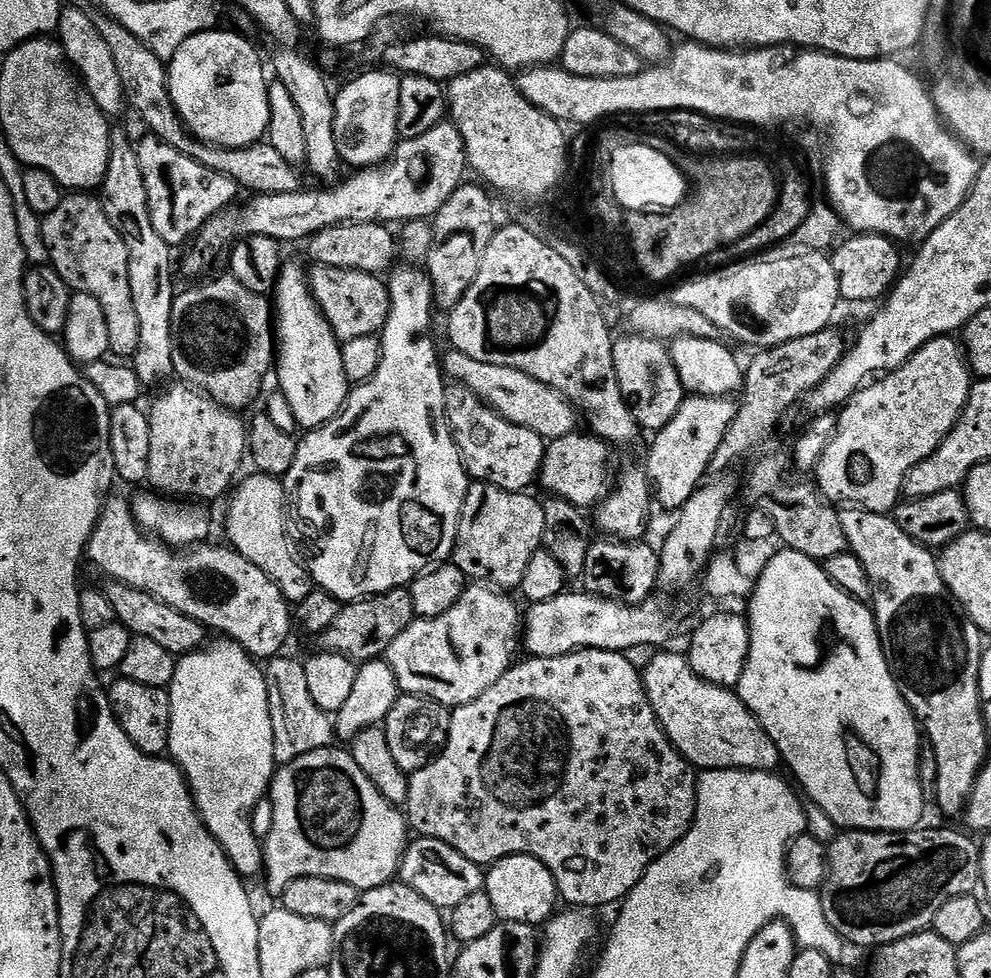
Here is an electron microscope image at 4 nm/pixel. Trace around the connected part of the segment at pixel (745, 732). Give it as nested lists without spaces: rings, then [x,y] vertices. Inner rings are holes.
[[[660,650],[656,657],[649,662],[648,665],[643,665],[642,675],[644,677],[644,689],[652,703],[654,714],[658,718],[658,722],[664,728],[664,733],[670,738],[670,742],[677,748],[683,756],[688,760],[688,763],[700,770],[715,770],[718,768],[738,768],[742,772],[776,772],[781,767],[780,751],[778,746],[774,746],[774,742],[770,738],[770,734],[766,734],[766,730],[762,730],[762,726],[758,722],[758,718],[754,718],[754,714],[736,695],[735,691],[730,688],[720,688],[717,684],[706,682],[702,678],[698,678],[698,674],[694,674],[694,670],[690,666],[687,655],[676,652],[664,652],[668,650]]]

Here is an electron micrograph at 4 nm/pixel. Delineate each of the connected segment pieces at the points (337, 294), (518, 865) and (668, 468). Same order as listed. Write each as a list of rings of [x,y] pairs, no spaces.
[[[316,264],[313,269],[310,272],[312,293],[337,340],[343,342],[383,333],[390,314],[390,294],[387,283],[379,275],[362,270],[331,268],[325,264]]]
[[[504,856],[494,862],[484,872],[482,890],[490,894],[494,914],[500,922],[526,922],[543,926],[552,919],[558,908],[554,874],[550,874],[548,867],[533,856]]]
[[[689,395],[682,402],[678,414],[666,422],[661,432],[651,437],[646,471],[655,503],[659,507],[661,504],[664,508],[679,510],[705,483],[704,475],[709,475],[714,454],[718,446],[722,446],[722,438],[726,438],[730,422],[734,422],[737,407],[737,401],[732,396]]]

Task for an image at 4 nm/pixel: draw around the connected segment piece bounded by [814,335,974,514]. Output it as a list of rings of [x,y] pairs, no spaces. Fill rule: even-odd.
[[[947,335],[926,342],[901,368],[873,379],[839,409],[836,436],[818,462],[815,487],[833,505],[891,513],[902,499],[906,474],[954,430],[973,383],[959,339]]]

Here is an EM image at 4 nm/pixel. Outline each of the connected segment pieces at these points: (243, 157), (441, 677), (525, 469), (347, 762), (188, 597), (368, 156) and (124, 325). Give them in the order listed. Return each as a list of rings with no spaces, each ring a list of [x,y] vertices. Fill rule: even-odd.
[[[100,14],[95,17],[95,21],[98,34],[102,34],[106,46],[110,46],[110,54],[114,54],[114,66],[124,87],[127,107],[132,107],[144,119],[144,124],[148,127],[145,129],[151,135],[174,146],[182,154],[202,162],[202,166],[234,178],[237,186],[241,189],[250,188],[251,193],[269,196],[301,191],[301,169],[286,162],[286,158],[282,158],[282,154],[278,154],[278,150],[274,150],[274,146],[266,142],[251,144],[245,148],[219,148],[216,144],[206,144],[203,140],[197,140],[184,125],[183,118],[176,113],[168,89],[168,64],[165,60],[158,58],[158,54],[154,54],[154,50],[150,50],[146,42],[138,42],[138,38],[134,38],[134,34],[130,34],[130,30],[126,30],[126,26],[122,26],[116,20]]]
[[[472,582],[465,587],[456,605],[446,610],[446,614],[433,620],[413,620],[409,628],[402,630],[402,634],[390,642],[386,653],[388,665],[390,670],[394,670],[394,678],[401,693],[428,696],[439,704],[448,705],[449,709],[474,702],[474,698],[486,694],[486,690],[490,690],[498,678],[506,675],[510,665],[517,659],[516,648],[518,652],[522,640],[522,608],[520,612],[519,606],[508,596],[511,595],[487,583]]]
[[[449,383],[444,390],[444,413],[448,419],[448,429],[452,431],[452,437],[456,443],[456,449],[460,452],[460,457],[464,459],[464,468],[467,470],[469,477],[473,481],[481,484],[493,484],[507,492],[528,492],[531,489],[531,484],[535,485],[540,478],[540,467],[542,466],[542,458],[544,457],[544,450],[546,447],[545,440],[538,434],[534,434],[534,430],[526,430],[526,426],[518,426],[514,422],[510,422],[506,418],[502,418],[494,411],[489,404],[484,404],[478,398],[478,394],[474,394],[466,386],[461,384]]]
[[[333,746],[314,750],[310,754],[302,754],[302,758],[294,758],[294,762],[283,765],[272,778],[270,785],[272,825],[268,828],[268,840],[266,836],[262,847],[264,849],[264,872],[266,877],[268,876],[268,888],[276,894],[282,894],[286,890],[286,886],[290,886],[290,882],[294,882],[294,878],[306,878],[307,876],[350,882],[350,886],[354,886],[357,890],[377,888],[383,884],[391,884],[397,879],[400,859],[404,857],[404,849],[410,843],[410,829],[406,823],[405,813],[397,805],[386,802],[386,798],[382,798],[382,794],[378,794],[378,790],[374,790],[374,782],[370,782],[370,778],[366,778],[366,774],[362,774],[362,770],[358,770],[358,762],[354,762],[351,751],[344,749],[343,752],[339,747]]]
[[[116,496],[105,503],[86,549],[87,563],[105,572],[109,581],[134,586],[157,596],[178,614],[194,618],[205,629],[235,640],[257,661],[267,662],[283,653],[294,632],[294,608],[269,576],[254,562],[246,562],[230,546],[215,548],[205,542],[191,548],[172,548],[137,524],[131,503]]]
[[[391,70],[364,72],[335,93],[334,138],[349,169],[375,168],[393,155],[398,143],[398,90],[401,77]]]
[[[84,190],[66,194],[62,202],[40,221],[40,233],[46,242],[48,264],[63,278],[72,292],[85,292],[102,306],[108,327],[108,351],[116,358],[135,357],[138,350],[138,314],[130,294],[130,266],[126,242],[114,230],[102,202]]]

